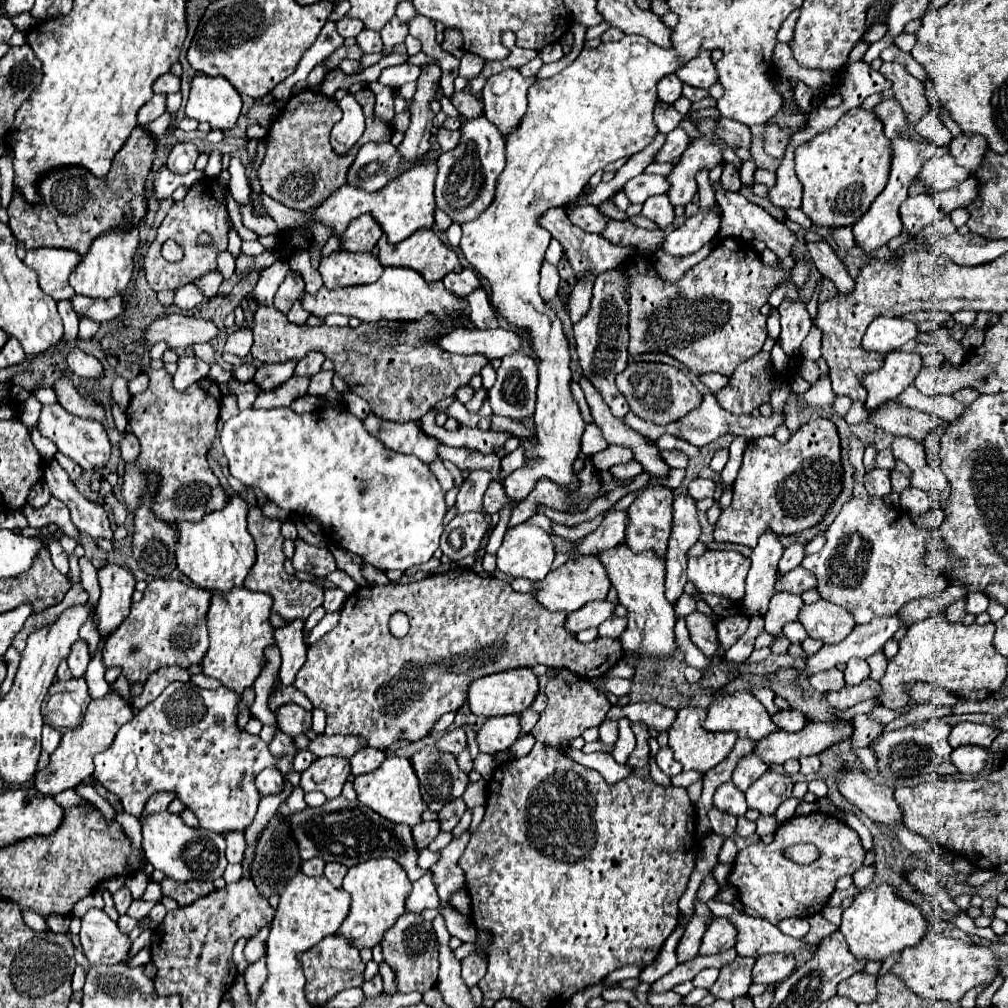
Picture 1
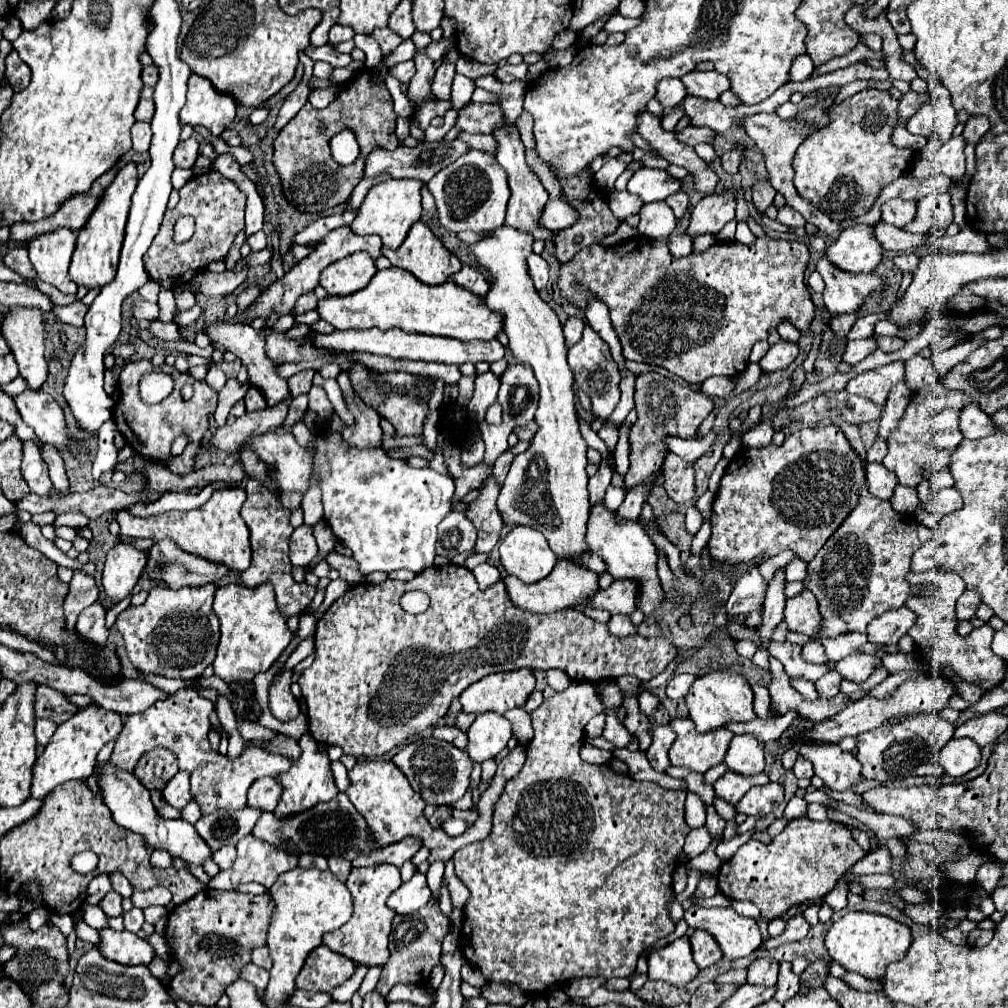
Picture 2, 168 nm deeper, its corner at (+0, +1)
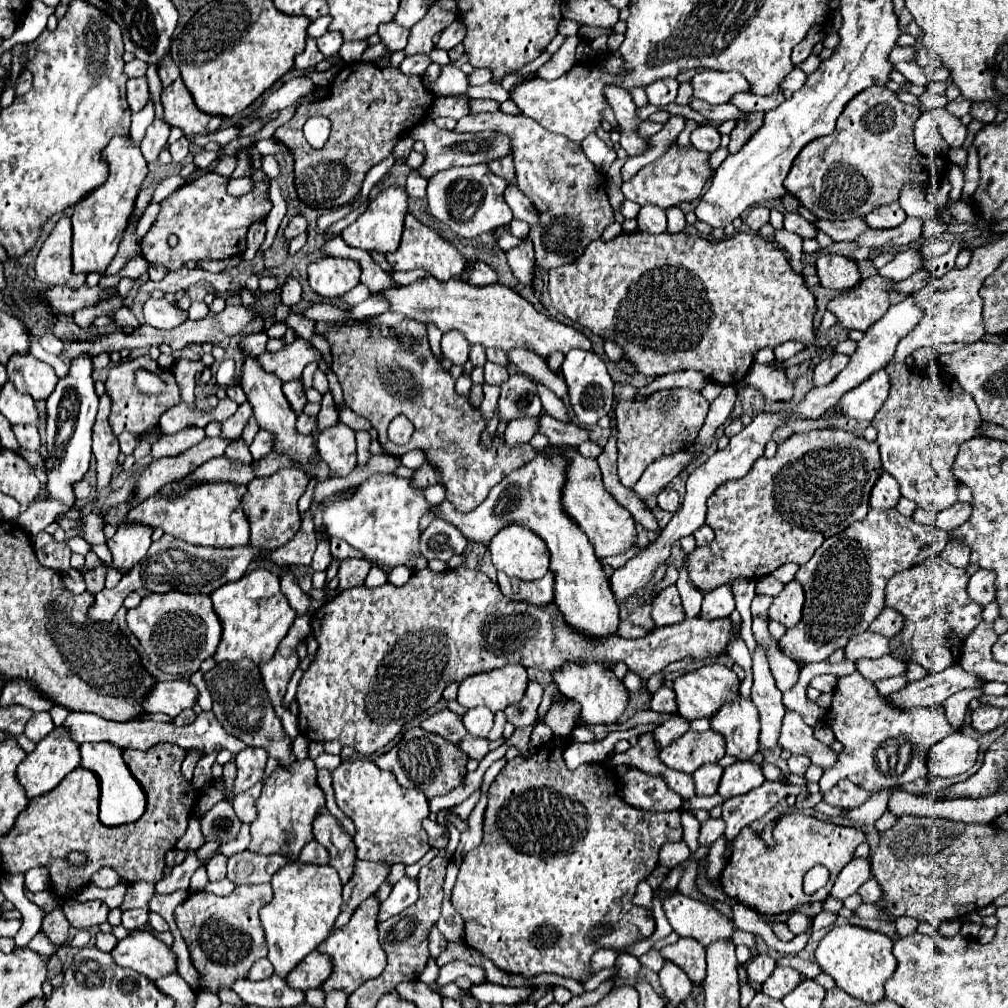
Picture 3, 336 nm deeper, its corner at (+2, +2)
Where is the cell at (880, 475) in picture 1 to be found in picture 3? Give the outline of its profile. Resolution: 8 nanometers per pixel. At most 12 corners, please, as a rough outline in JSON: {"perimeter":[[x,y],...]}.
{"perimeter":[[881,473],[873,491],[871,507],[891,509],[901,493],[899,483]]}

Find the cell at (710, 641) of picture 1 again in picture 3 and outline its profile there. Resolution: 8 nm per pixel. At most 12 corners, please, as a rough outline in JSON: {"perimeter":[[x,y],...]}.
{"perimeter":[[675,585],[653,601],[653,619],[659,627],[685,619]]}

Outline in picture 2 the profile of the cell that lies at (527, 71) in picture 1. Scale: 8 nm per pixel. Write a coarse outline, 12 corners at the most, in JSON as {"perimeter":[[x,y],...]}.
{"perimeter":[[503,64],[493,76],[503,82],[523,80],[527,64]]}

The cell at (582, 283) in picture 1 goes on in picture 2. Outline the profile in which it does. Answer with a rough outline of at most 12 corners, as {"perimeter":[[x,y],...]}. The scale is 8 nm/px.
{"perimeter":[[569,318],[563,326],[565,346],[571,348],[583,332],[579,318]]}

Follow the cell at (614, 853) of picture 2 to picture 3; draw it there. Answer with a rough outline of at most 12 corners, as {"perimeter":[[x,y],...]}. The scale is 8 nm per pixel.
{"perimeter":[[581,715],[505,763],[453,905],[505,973],[587,981],[655,931],[681,809],[567,769]]}

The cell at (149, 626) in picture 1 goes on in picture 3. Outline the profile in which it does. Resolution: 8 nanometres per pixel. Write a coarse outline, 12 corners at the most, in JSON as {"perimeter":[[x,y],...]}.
{"perimeter":[[151,593],[127,627],[163,673],[213,657],[221,623],[209,595]]}

